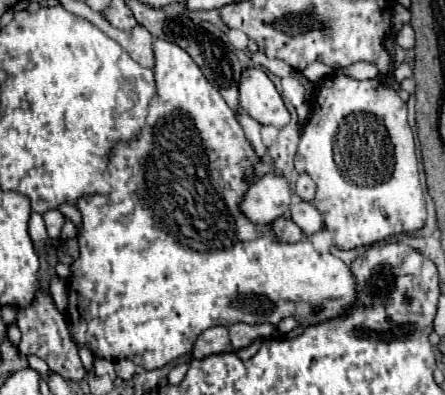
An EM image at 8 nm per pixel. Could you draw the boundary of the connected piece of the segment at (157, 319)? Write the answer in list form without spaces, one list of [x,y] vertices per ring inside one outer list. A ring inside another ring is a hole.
[[[155,39],[153,51],[155,51],[155,69],[153,71],[155,71],[155,81],[157,81],[157,93],[149,103],[147,123],[145,123],[139,139],[119,143],[113,149],[107,171],[105,171],[105,179],[111,185],[111,193],[83,197],[77,203],[77,209],[83,215],[83,229],[77,235],[81,255],[71,265],[73,277],[69,281],[69,303],[67,303],[69,331],[71,331],[73,339],[77,343],[87,343],[89,351],[93,351],[95,357],[105,357],[109,361],[131,359],[135,365],[139,365],[143,369],[159,369],[181,355],[189,355],[195,339],[205,329],[215,327],[215,325],[223,325],[223,327],[229,327],[235,323],[277,325],[285,317],[297,317],[303,327],[309,327],[309,325],[317,325],[321,321],[329,321],[333,317],[345,317],[349,313],[349,309],[353,309],[353,305],[359,301],[357,281],[355,281],[349,265],[331,253],[317,253],[311,243],[277,243],[273,239],[273,231],[269,225],[257,225],[257,223],[249,221],[239,211],[239,201],[249,187],[249,183],[245,183],[243,177],[247,173],[251,173],[253,167],[261,159],[255,155],[253,147],[245,139],[243,129],[235,119],[235,113],[227,107],[223,97],[217,93],[217,89],[213,89],[213,85],[205,79],[205,75],[195,65],[195,61],[187,55],[187,51],[183,51],[177,43],[171,43],[165,39]]]

